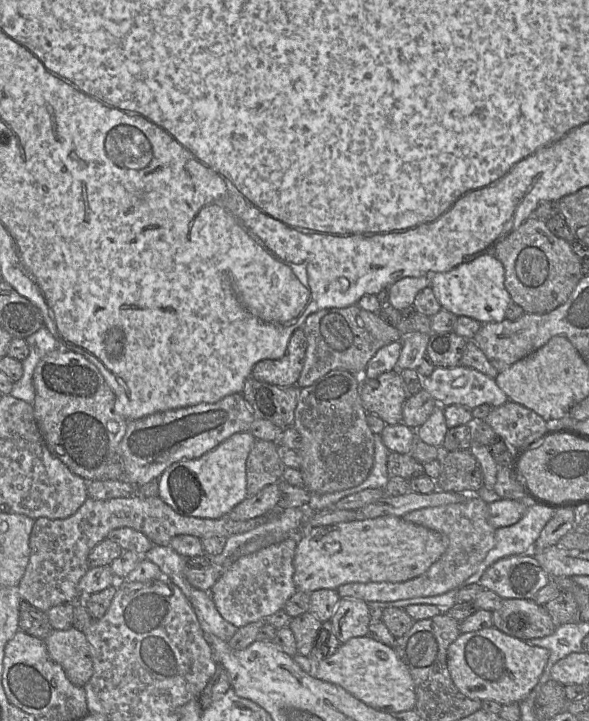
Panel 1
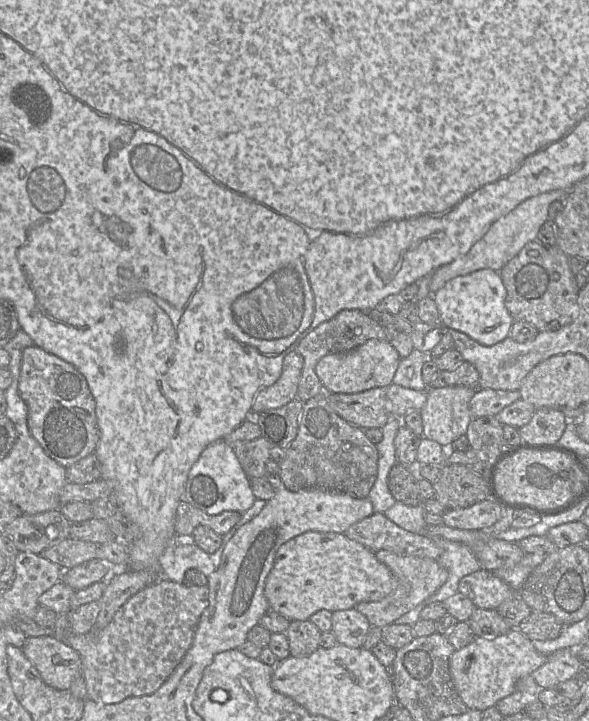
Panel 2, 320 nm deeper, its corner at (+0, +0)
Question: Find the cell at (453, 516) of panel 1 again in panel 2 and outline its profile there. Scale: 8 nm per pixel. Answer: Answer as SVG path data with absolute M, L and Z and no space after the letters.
M386 550L376 552L376 557L391 571L395 579L395 589L382 600L361 602L355 609L363 614L371 625L381 629L394 623L396 619L436 593L448 579L448 571L433 558L399 556Z

